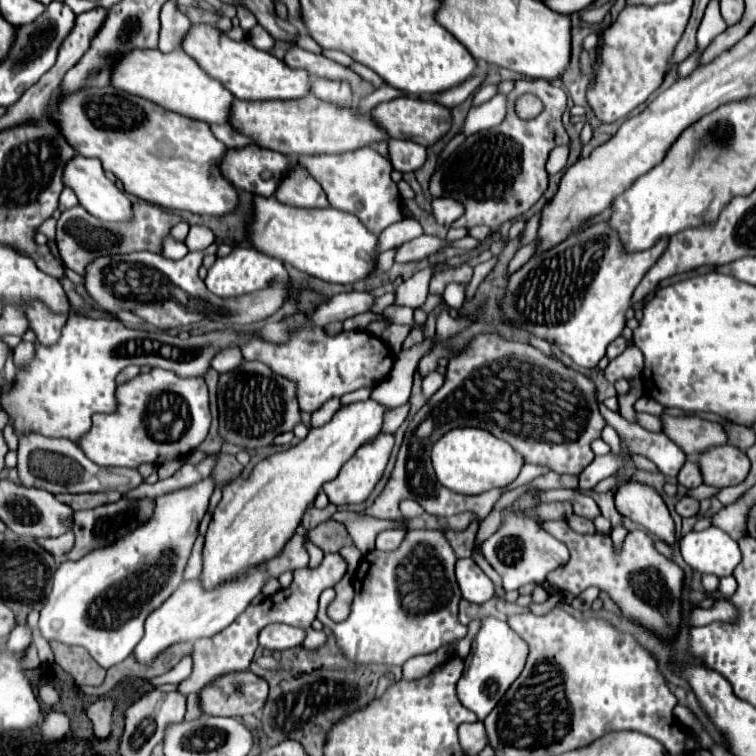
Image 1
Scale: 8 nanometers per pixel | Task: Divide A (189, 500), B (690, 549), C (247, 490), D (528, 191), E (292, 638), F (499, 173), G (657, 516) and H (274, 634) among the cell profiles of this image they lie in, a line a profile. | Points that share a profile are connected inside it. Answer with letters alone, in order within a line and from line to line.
A
B
C
D F
E H
G

